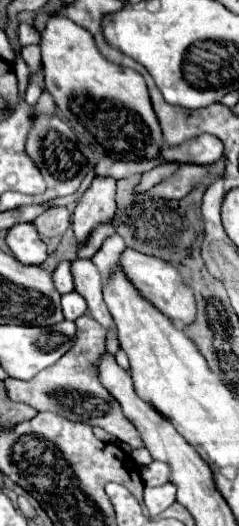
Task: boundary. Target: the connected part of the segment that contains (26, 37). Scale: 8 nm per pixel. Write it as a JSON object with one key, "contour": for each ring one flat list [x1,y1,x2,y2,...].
{"contour":[[22,23,18,28,18,40,21,50,26,45,39,44,40,34,33,26]]}

